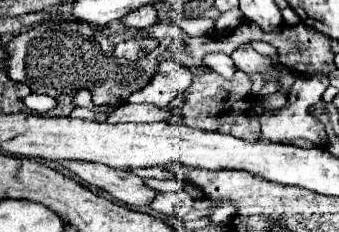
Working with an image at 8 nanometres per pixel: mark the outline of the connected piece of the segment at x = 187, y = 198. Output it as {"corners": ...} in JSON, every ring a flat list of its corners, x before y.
{"corners":[[185,191,157,193,155,201,151,203,151,207,157,213,165,213,165,215,185,215,191,211,191,205,193,205,193,197]]}

